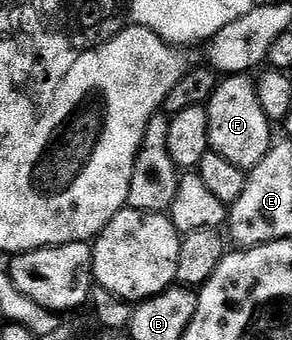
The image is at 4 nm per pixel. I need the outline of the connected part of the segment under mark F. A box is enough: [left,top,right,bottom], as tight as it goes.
[205,74,273,170]

